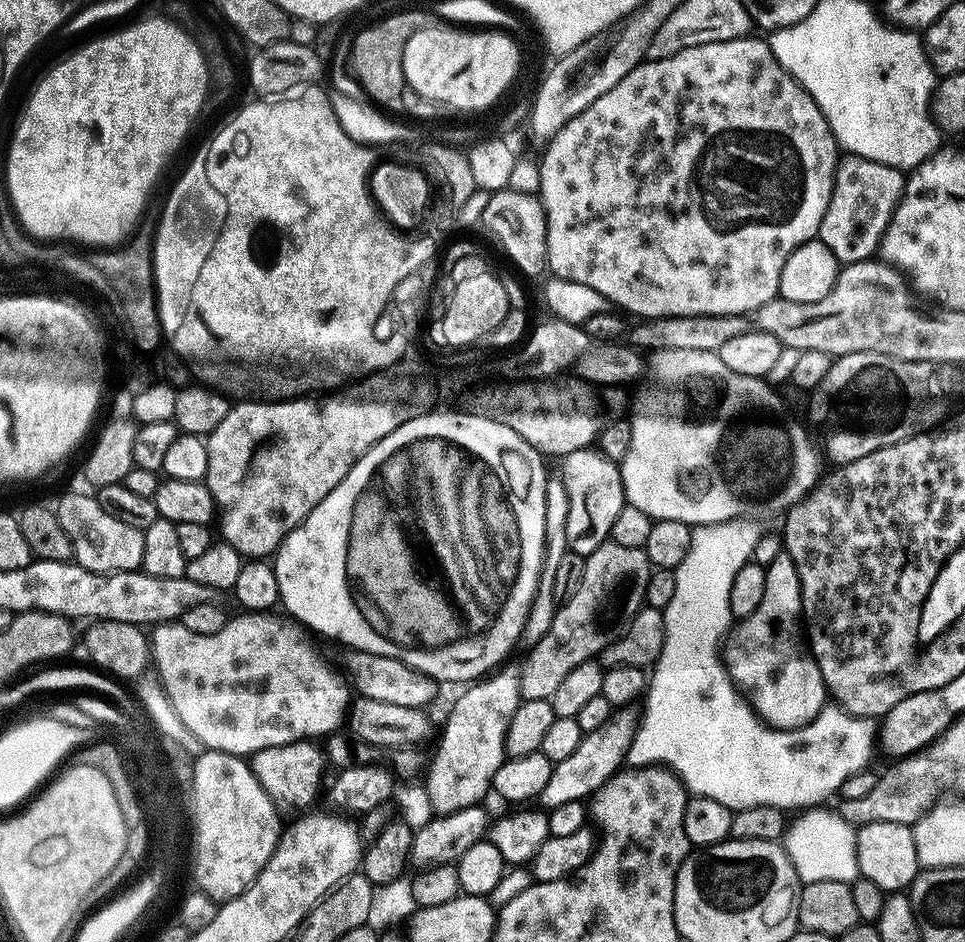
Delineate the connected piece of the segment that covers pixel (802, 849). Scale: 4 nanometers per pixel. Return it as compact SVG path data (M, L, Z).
M814 808L791 821L785 833L784 849L796 868L801 883L818 881L846 881L859 877L857 866L857 836L855 825L846 822L832 809Z

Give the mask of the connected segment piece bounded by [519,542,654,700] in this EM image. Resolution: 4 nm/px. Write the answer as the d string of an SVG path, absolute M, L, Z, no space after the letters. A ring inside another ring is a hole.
M611 542L598 546L598 550L594 550L594 554L585 559L582 586L578 586L574 598L557 607L554 622L550 622L550 630L546 630L540 641L527 649L528 657L525 658L524 664L519 665L520 699L551 700L555 688L561 684L562 678L566 678L566 674L570 674L570 670L574 670L574 666L582 666L582 662L599 657L610 641L617 640L628 629L640 609L645 607L646 582L650 582L653 571L652 564L642 548L618 546Z

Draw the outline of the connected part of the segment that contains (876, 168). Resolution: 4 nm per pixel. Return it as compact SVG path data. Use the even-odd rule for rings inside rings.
M848 154L837 163L830 202L820 223L818 239L835 254L841 265L858 264L861 260L870 260L877 255L882 234L896 209L896 203L900 201L900 195L904 193L905 179L905 173L901 169L891 168L882 162L874 162L870 158Z

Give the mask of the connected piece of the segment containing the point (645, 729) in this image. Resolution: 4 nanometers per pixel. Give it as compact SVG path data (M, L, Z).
M737 518L721 524L693 527L690 550L674 569L674 598L670 600L670 606L662 609L664 649L654 665L646 689L648 713L631 737L626 760L632 766L661 762L684 781L692 796L714 798L722 802L722 806L733 810L755 804L820 804L827 796L835 797L846 778L869 767L868 758L872 748L874 752L874 737L878 728L871 719L851 716L839 706L825 706L802 728L773 730L761 721L733 688L722 665L720 651L734 620L730 610L734 574L738 574L738 570L752 560L752 551L762 534L762 528L748 519Z

